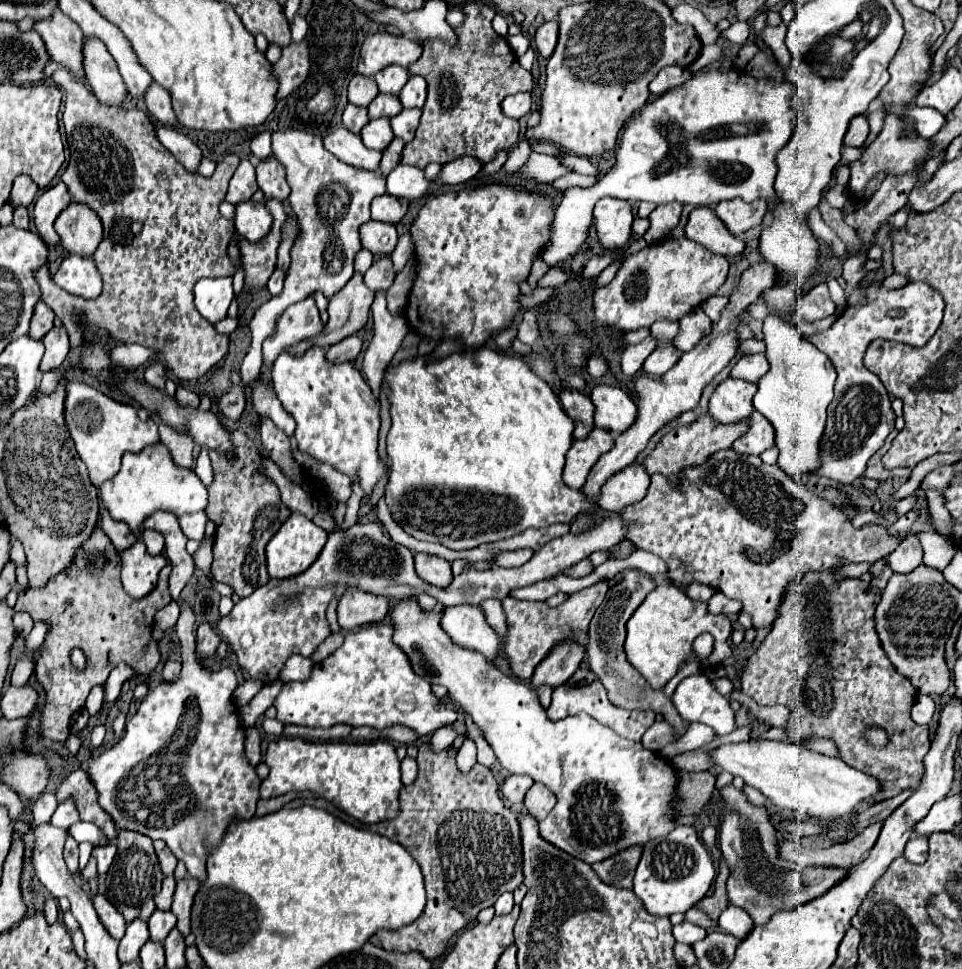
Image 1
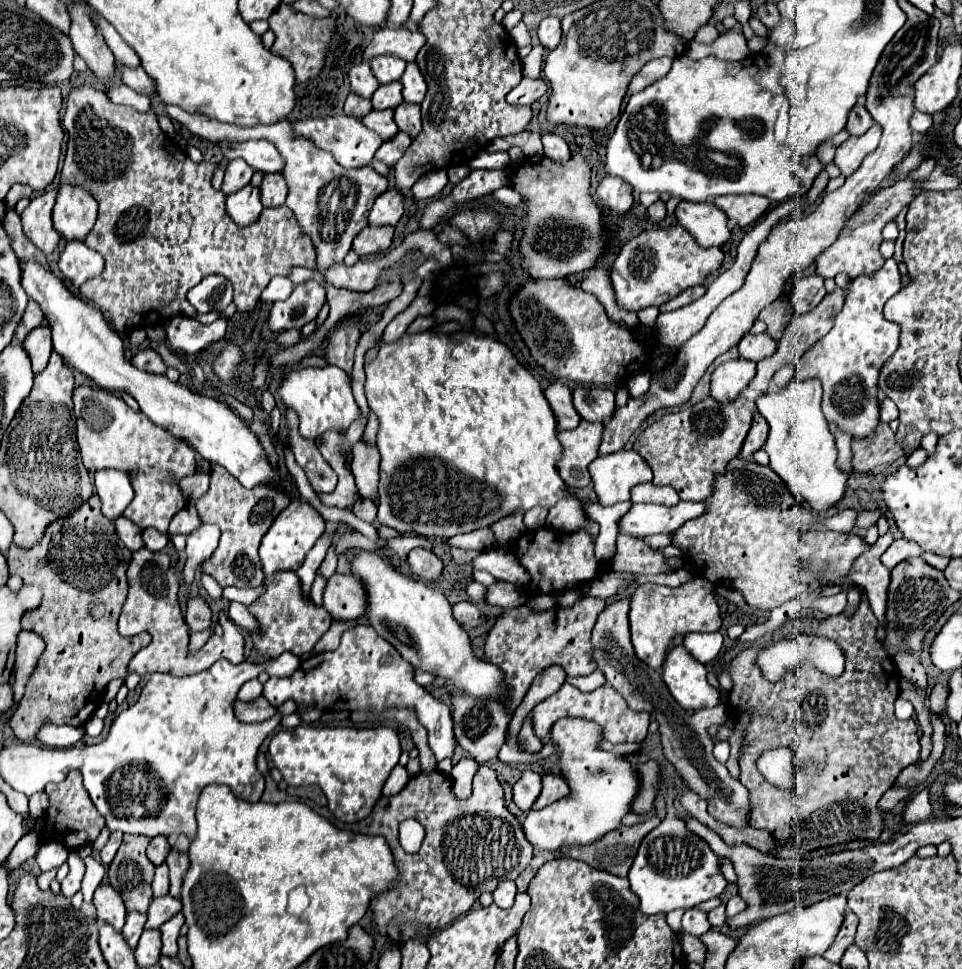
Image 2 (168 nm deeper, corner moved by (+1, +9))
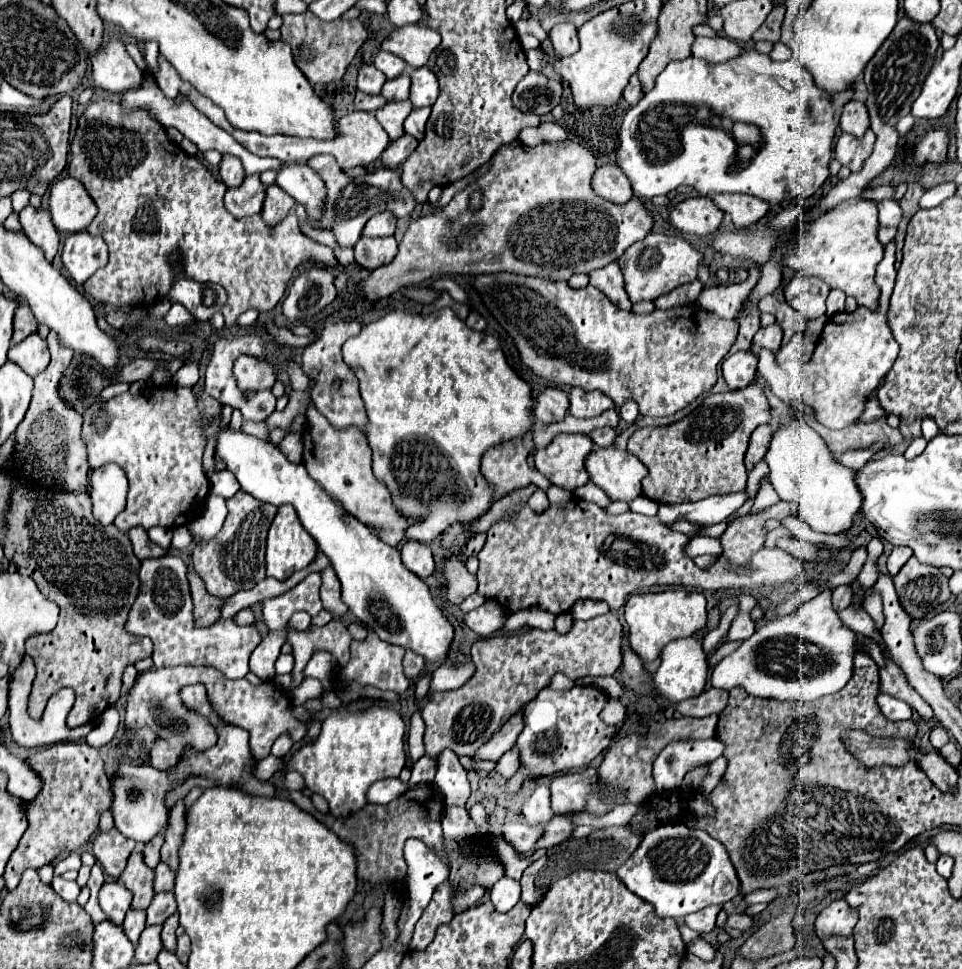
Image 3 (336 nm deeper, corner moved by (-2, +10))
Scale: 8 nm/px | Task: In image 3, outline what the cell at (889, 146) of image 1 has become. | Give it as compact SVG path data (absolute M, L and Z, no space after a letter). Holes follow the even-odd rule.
M868 129L862 139L850 133L842 133L834 147L834 155L842 165L850 167L850 171L860 171L864 161L870 157L874 149L874 141L876 141L876 135L872 133L872 129Z

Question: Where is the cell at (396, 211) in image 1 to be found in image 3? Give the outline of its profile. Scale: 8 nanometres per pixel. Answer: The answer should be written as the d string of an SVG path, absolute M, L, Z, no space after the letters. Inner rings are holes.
M388 211L376 213L364 227L362 237L390 237L394 235L396 229L396 217L390 215Z

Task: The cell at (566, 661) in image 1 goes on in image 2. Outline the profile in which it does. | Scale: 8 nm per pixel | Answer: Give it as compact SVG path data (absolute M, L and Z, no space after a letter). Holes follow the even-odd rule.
M549 666L547 670L539 672L533 680L533 684L529 686L523 702L517 706L511 724L509 724L509 734L517 736L521 730L521 724L525 720L525 716L533 710L533 706L537 706L539 702L543 702L547 696L551 696L553 692L557 692L561 688L561 684L565 682L565 670L561 666Z

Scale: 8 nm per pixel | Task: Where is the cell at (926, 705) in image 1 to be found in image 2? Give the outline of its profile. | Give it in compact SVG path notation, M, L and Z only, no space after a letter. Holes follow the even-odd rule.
M899 698L899 700L895 702L895 716L897 716L899 720L909 720L909 718L913 718L913 716L915 716L913 704L911 704L909 700Z

